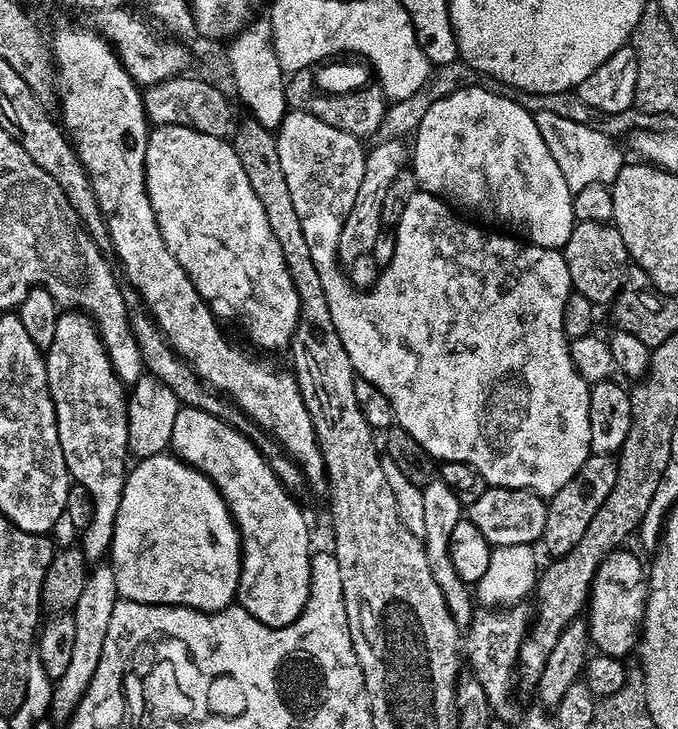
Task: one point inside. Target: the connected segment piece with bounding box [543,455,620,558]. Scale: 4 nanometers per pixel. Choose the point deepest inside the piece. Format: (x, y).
(571, 511)

